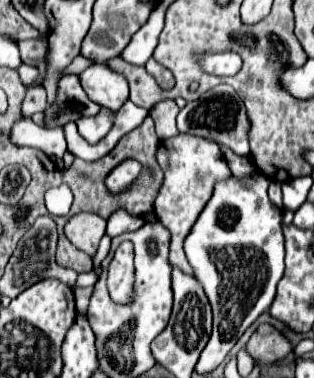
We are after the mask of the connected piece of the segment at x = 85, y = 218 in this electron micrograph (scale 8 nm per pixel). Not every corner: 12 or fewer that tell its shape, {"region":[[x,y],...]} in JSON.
{"region":[[82,212],[64,232],[68,240],[94,256],[106,232],[106,220]]}

